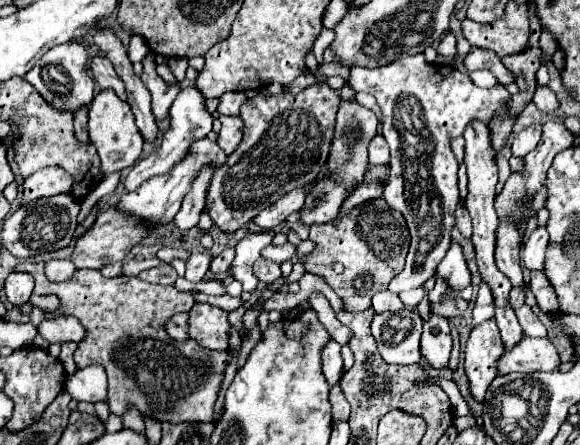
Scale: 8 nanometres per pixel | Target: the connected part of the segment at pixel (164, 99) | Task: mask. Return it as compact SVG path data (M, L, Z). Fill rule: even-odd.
M146 58L142 64L144 64L142 82L152 94L152 112L156 116L156 120L164 120L164 118L168 118L170 106L180 92L180 84L168 84L166 80L162 80L154 70L154 66L156 66L154 60Z

